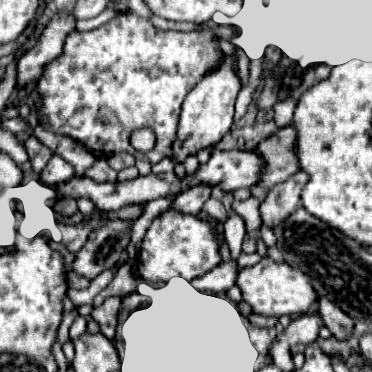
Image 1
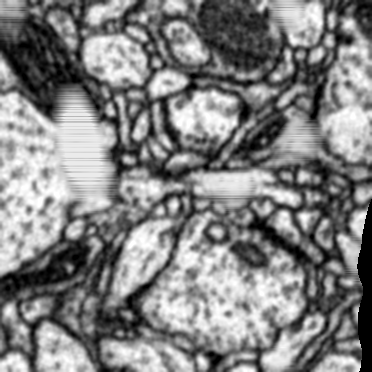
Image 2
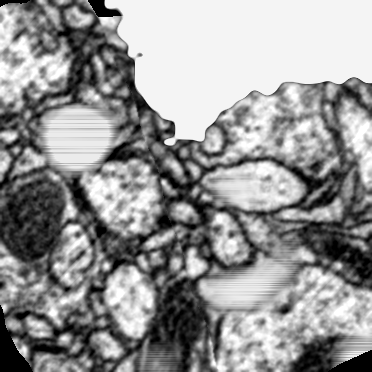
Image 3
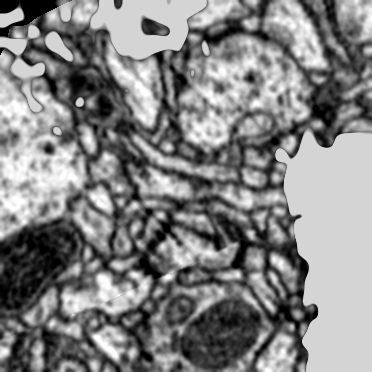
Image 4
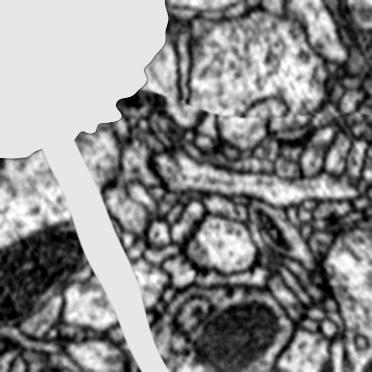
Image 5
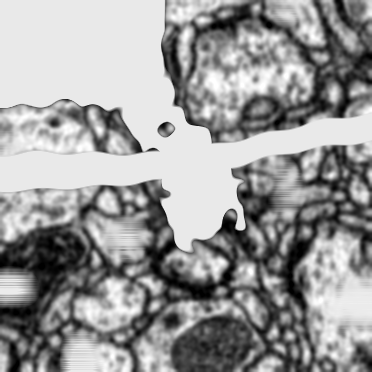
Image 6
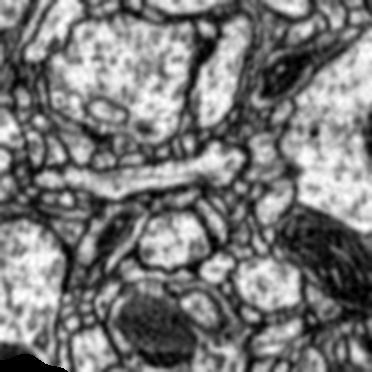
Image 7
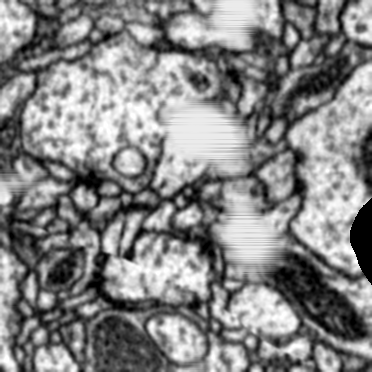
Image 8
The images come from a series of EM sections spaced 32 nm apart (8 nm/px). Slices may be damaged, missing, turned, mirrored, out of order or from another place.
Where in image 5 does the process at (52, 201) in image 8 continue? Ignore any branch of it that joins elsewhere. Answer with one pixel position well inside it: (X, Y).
(335, 161)

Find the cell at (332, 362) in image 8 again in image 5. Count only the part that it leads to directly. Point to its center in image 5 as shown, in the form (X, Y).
(39, 323)

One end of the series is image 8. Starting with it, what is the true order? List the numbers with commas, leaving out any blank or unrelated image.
8, 3, 1, 2, 7, 5, 4, 6

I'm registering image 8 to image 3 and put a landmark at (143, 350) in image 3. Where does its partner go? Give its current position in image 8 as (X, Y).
(310, 326)

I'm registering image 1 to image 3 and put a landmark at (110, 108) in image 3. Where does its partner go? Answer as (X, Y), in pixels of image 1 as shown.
(95, 222)

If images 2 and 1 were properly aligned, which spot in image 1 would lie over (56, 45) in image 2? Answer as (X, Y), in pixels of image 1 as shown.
(335, 294)

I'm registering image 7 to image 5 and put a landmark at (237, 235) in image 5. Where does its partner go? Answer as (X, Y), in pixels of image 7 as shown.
(158, 230)

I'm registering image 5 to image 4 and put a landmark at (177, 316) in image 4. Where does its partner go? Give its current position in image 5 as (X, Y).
(191, 318)

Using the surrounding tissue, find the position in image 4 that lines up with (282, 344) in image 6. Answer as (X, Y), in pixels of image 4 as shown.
(291, 324)

